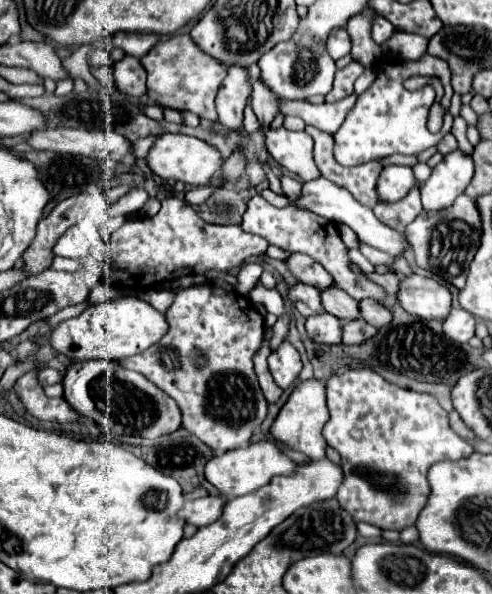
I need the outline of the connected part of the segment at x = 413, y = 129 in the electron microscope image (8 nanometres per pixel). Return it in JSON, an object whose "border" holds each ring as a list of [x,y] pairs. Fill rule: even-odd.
{"border":[[[424,54],[418,60],[402,60],[402,62],[380,62],[376,66],[376,78],[370,84],[370,88],[366,92],[362,92],[356,100],[356,104],[352,106],[352,110],[346,114],[344,124],[338,128],[338,132],[334,134],[334,156],[342,166],[358,166],[370,160],[380,160],[386,158],[390,154],[420,154],[422,150],[436,146],[442,136],[446,136],[452,128],[452,116],[448,112],[450,106],[450,98],[452,98],[452,86],[450,86],[450,68],[446,64],[446,60],[432,56],[432,54]],[[410,76],[428,76],[428,78],[438,78],[444,84],[444,94],[440,98],[442,108],[446,108],[444,114],[444,124],[442,130],[432,134],[426,126],[428,122],[428,114],[430,108],[436,102],[436,90],[432,88],[432,84],[426,84],[420,90],[406,90],[404,88],[404,80],[408,80]]]}

